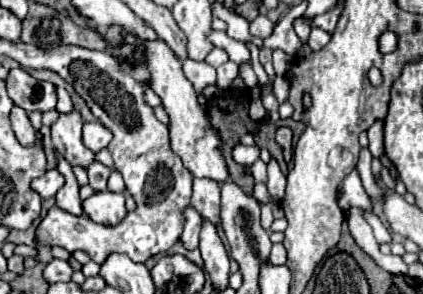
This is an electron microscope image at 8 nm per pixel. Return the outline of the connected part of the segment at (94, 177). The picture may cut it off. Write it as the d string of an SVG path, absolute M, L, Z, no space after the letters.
M93 162L91 168L87 168L89 172L89 186L97 192L97 190L105 190L107 188L107 178L111 174L111 170L107 166L103 166L101 162Z

